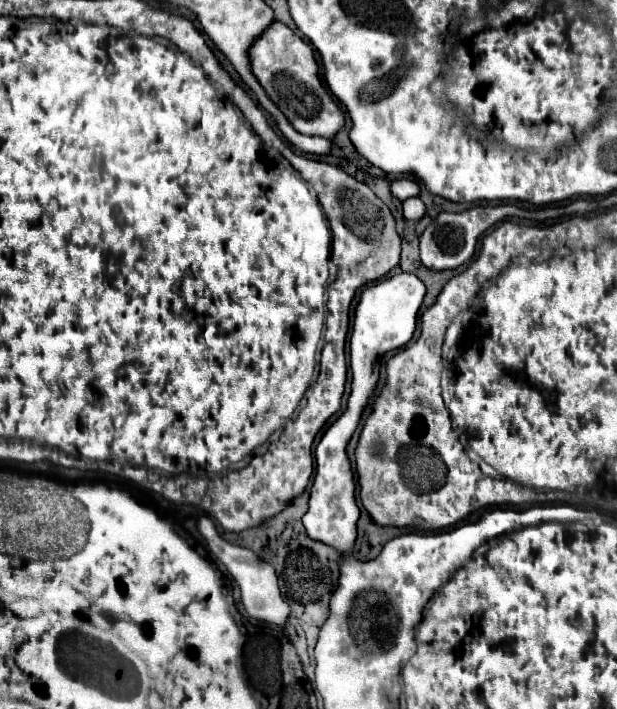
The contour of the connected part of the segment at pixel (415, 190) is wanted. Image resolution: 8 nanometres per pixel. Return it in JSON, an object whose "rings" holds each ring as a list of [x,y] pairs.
{"rings":[[[409,178],[395,180],[395,182],[391,182],[391,194],[393,194],[397,200],[405,202],[407,198],[413,198],[413,196],[419,194],[419,184],[417,184],[415,180],[409,180]]]}

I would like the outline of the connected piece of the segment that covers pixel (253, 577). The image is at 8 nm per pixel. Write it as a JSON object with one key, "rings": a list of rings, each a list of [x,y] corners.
{"rings":[[[201,516],[199,522],[197,522],[197,528],[203,534],[203,538],[207,540],[209,550],[225,564],[225,568],[237,580],[237,584],[241,588],[241,598],[243,598],[243,604],[245,604],[247,614],[253,616],[253,618],[257,618],[257,620],[283,626],[287,622],[287,618],[289,618],[289,604],[283,600],[283,596],[279,592],[279,582],[277,582],[275,568],[271,568],[269,562],[259,560],[255,556],[255,552],[251,552],[249,548],[243,548],[243,546],[235,546],[235,544],[225,542],[219,536],[219,532],[217,532],[217,528],[215,528],[215,524],[213,524],[213,520],[209,516]]]}

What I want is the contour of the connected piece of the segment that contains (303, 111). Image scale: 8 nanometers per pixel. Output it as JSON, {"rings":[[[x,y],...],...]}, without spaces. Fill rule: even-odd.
{"rings":[[[275,20],[267,30],[263,30],[249,48],[249,62],[267,96],[287,116],[287,120],[291,120],[297,132],[307,136],[333,138],[343,128],[345,116],[317,76],[319,66],[313,58],[311,46],[305,44],[289,26]]]}

